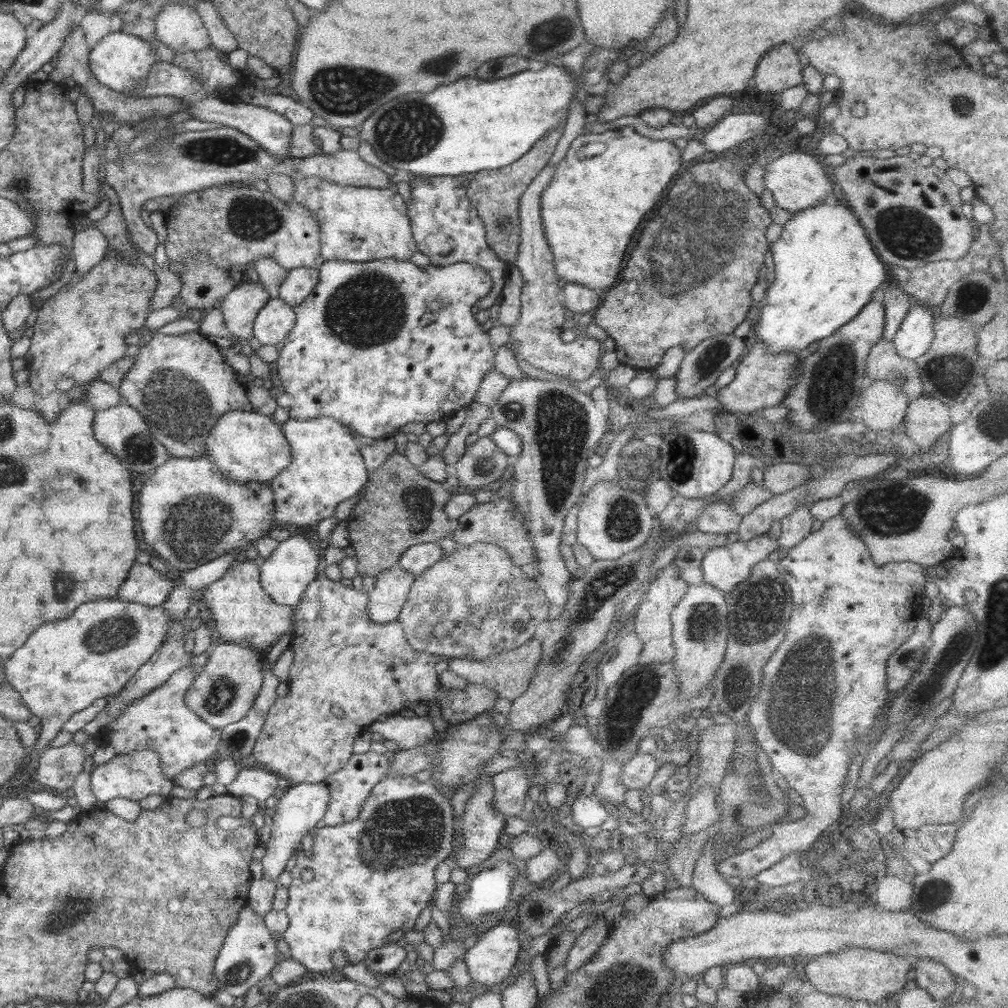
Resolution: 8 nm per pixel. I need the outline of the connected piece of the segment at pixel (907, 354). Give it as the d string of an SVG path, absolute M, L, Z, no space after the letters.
M914 302L892 340L897 353L914 362L926 354L935 337L935 321L928 305Z

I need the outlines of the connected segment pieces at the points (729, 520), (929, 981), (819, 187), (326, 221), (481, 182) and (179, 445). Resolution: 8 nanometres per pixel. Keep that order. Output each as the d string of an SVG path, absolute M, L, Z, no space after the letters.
M713 502L710 506L704 508L704 512L696 518L695 522L698 526L698 531L712 534L724 534L729 538L731 534L736 534L740 525L741 517L730 508L728 502Z
M916 959L913 962L916 985L926 990L934 1000L950 998L957 987L953 975L942 963L934 959Z
M794 151L786 153L767 166L764 175L766 190L771 192L778 207L790 211L792 214L808 207L818 206L824 200L832 198L832 177L827 166L821 165L819 160L809 154Z
M291 174L295 191L293 200L311 210L321 228L322 260L368 262L384 258L408 261L417 244L404 203L396 188L377 189L336 184L317 176Z
M564 125L555 126L551 132L545 134L524 157L516 160L512 165L498 169L486 169L472 174L467 189L467 196L475 206L476 214L482 219L486 231L488 246L496 256L510 266L514 265L520 248L520 215L519 200L528 185L537 174L547 167L547 163L562 136Z
M157 330L152 332L152 339L142 344L140 353L134 355L134 365L125 374L118 394L123 403L132 406L148 424L151 434L166 448L172 457L195 458L206 456L204 441L208 439L210 429L218 419L234 410L253 411L246 396L243 384L236 378L235 371L222 357L219 348L208 341L199 331L190 331L178 335L166 335Z

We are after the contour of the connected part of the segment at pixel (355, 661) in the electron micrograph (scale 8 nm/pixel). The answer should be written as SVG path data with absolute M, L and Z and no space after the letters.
M321 563L317 577L308 584L300 602L293 609L294 634L291 636L290 649L294 658L289 670L289 691L287 695L278 696L268 711L252 752L258 765L281 777L284 784L324 782L332 773L344 768L350 760L354 744L350 740L354 740L356 730L336 728L336 722L318 722L334 718L330 712L332 706L346 710L343 716L350 714L354 724L368 728L377 721L380 714L396 716L400 709L408 707L412 702L437 702L441 704L441 712L449 722L463 723L480 713L494 710L496 701L500 699L497 692L470 682L462 691L443 691L443 684L434 666L445 657L411 648L401 624L397 620L384 625L374 622L367 611L368 603L367 593L328 579Z

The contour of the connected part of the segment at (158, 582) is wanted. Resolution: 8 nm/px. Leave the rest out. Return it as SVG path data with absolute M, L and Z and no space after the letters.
M135 562L115 598L124 602L137 602L147 607L160 606L173 592L176 582L175 573L174 576L165 577L148 563Z

